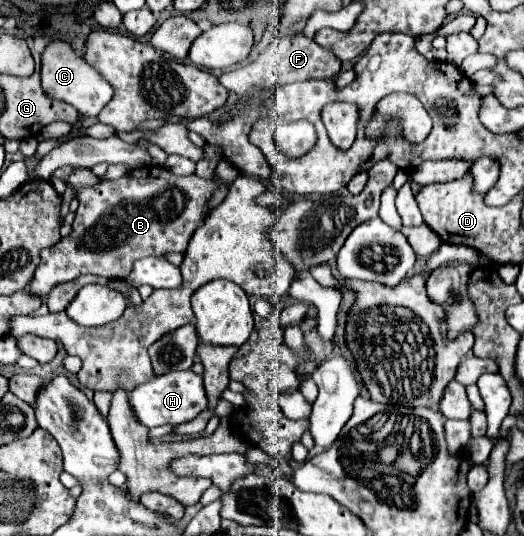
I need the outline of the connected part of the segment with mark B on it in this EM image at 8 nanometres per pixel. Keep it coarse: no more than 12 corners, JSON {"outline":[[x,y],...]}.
{"outline":[[145,166],[81,190],[73,232],[25,290],[81,274],[125,280],[185,254],[213,188],[239,172]]}

